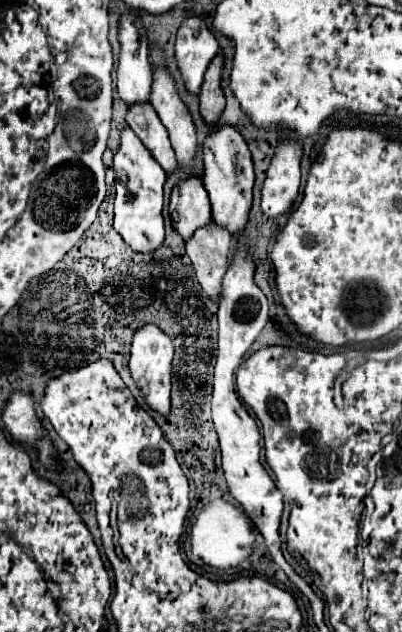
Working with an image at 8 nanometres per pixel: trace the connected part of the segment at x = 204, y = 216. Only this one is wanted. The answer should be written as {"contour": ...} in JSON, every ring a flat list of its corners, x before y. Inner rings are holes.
{"contour":[[200,177,182,179,172,189,170,213,178,213,176,229,184,237,184,241,188,241,190,235,198,227,204,227,210,223,212,209,210,209,208,193,206,193]]}

